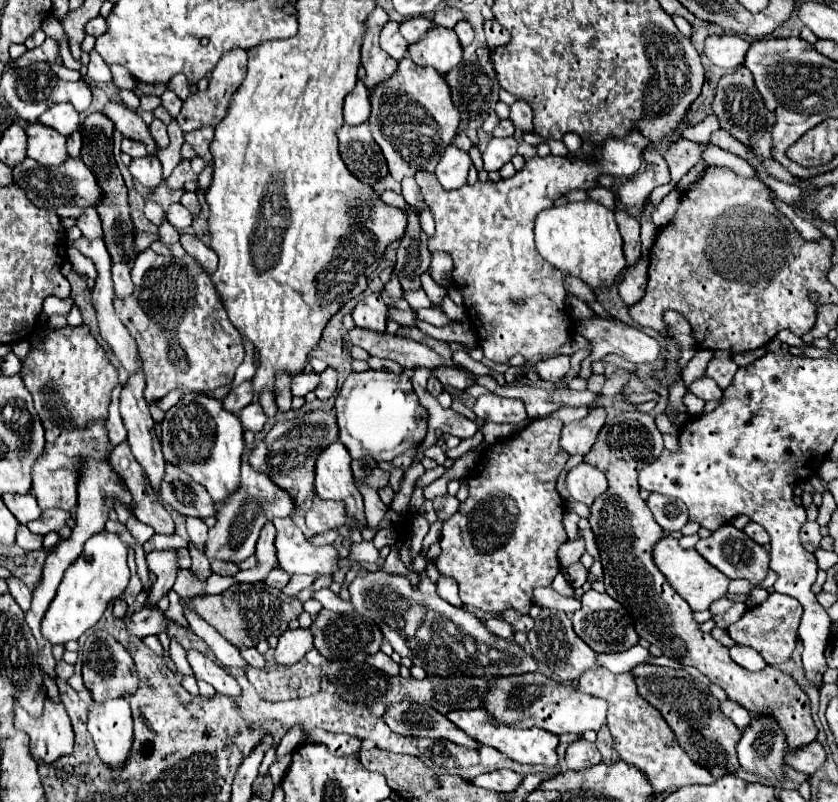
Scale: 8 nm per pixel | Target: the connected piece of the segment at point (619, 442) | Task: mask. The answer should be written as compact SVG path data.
M628 411L618 415L616 423L602 427L596 445L584 457L586 463L598 467L608 477L608 491L602 493L590 507L590 525L602 555L606 593L624 605L634 619L636 633L656 645L662 655L696 667L752 715L774 715L782 731L786 731L786 747L804 747L816 739L818 731L810 715L810 701L792 675L778 671L772 665L758 673L736 665L724 645L720 645L710 633L702 633L698 629L688 603L670 587L654 565L652 549L654 543L664 537L664 531L638 495L638 473L646 467L646 463L654 463L662 449L664 439L654 423L654 417L642 411Z

